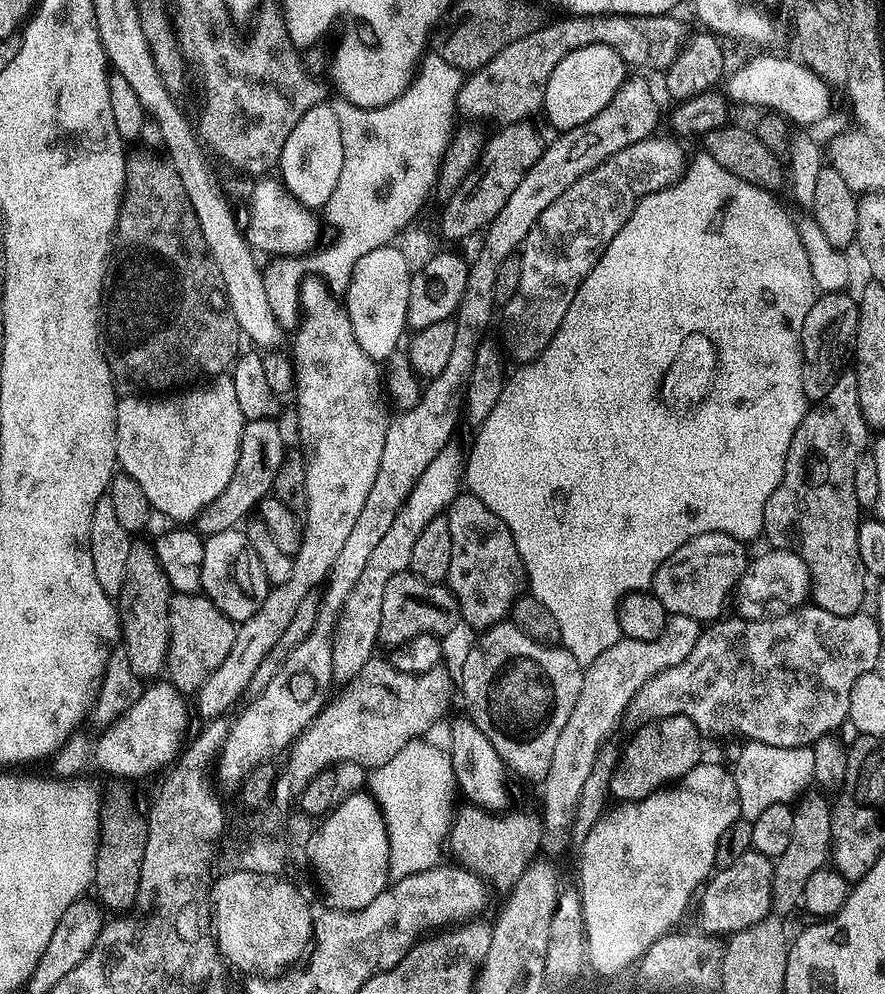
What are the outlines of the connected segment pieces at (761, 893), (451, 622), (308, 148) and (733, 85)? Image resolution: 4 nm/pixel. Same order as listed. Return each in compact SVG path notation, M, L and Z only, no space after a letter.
M755 850L742 854L734 866L719 869L703 885L699 931L704 934L741 932L758 923L772 909L772 865L769 857Z
M411 570L394 574L390 582L386 582L386 591L382 598L382 622L380 623L381 645L385 644L385 649L397 648L402 642L410 642L410 638L418 638L418 634L430 634L431 636L447 637L447 632L452 632L456 624L461 623L460 607L458 602L448 591L444 584L431 584L420 576L413 574Z
M321 102L310 106L310 110L298 118L298 126L290 130L290 138L286 138L286 146L282 146L278 176L296 200L300 200L307 208L320 210L330 194L334 194L334 186L338 186L343 157L338 114L334 114L331 103Z
M768 54L750 59L729 73L726 80L727 95L735 103L764 106L764 109L778 113L796 126L808 128L808 125L822 121L832 106L831 85L807 65L791 59Z

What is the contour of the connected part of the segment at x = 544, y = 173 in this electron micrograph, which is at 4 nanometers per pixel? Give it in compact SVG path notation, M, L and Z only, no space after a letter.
M632 75L622 82L622 86L618 86L618 94L614 94L614 98L610 98L610 102L606 102L606 106L602 106L602 110L598 110L598 114L594 114L590 122L582 122L582 126L560 132L557 140L553 144L551 141L545 147L538 162L534 162L534 166L526 170L522 182L518 182L514 194L506 198L506 206L502 206L502 210L498 210L498 214L489 222L482 236L484 245L481 246L476 261L473 259L468 266L466 290L454 317L454 346L450 350L446 370L431 377L423 385L420 400L413 408L397 413L389 421L378 475L337 561L329 572L324 586L326 594L321 595L314 629L292 651L290 658L282 662L278 674L274 674L274 678L270 678L270 682L257 691L260 693L248 705L245 703L239 709L240 717L231 721L228 737L219 748L218 759L214 764L215 779L217 776L226 787L239 789L258 765L275 761L275 756L280 751L283 753L295 742L308 729L313 718L322 711L324 702L318 698L333 683L332 636L340 610L350 590L354 588L354 582L362 574L371 551L390 530L398 510L404 505L423 470L426 470L426 466L453 439L452 434L460 418L460 408L462 412L466 404L478 346L489 335L492 311L497 311L498 308L494 298L498 266L502 266L502 262L506 262L506 258L513 256L523 245L524 239L539 224L542 210L546 210L546 206L550 206L554 198L566 194L566 190L570 190L570 186L574 186L574 182L578 182L582 174L594 170L594 166L606 162L606 158L618 154L618 150L626 150L626 146L634 146L634 142L642 142L657 131L660 104L656 101L651 86L640 77L643 75Z

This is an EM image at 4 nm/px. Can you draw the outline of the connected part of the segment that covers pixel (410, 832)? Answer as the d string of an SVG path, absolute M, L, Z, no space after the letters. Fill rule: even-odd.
M421 738L419 740L411 740L406 746L402 746L402 750L398 750L398 754L394 754L394 758L390 758L390 762L386 762L380 768L371 769L366 785L367 791L373 800L377 800L380 796L386 796L386 804L380 808L383 816L396 816L398 810L402 808L402 816L404 822L390 822L390 826L394 830L400 830L400 842L436 842L438 834L446 831L446 820L454 819L454 807L452 808L452 799L458 796L456 786L456 775L452 769L452 758L447 751L444 752L436 744L431 744L431 739Z

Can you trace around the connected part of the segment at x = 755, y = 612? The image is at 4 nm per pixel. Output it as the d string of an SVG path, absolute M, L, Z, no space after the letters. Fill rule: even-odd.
M772 548L760 557L749 559L748 567L740 575L734 589L735 615L742 620L765 620L778 618L787 612L794 612L809 599L810 585L808 567L800 556L786 548Z

